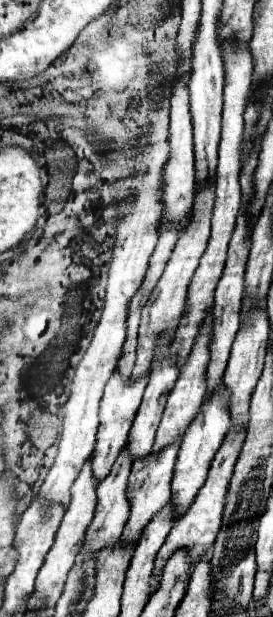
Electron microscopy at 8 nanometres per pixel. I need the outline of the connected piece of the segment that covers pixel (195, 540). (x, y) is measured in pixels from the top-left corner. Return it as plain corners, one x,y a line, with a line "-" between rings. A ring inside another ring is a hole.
231,424
225,438
223,438
223,444
219,446
213,462
211,462
211,468
209,468
209,474
207,474
207,480
205,484
201,486
201,490
197,492
193,504
187,508
187,512
183,516
179,516
175,520
175,526
171,528
165,544
161,546
159,554
157,556
163,556
163,560
167,562
167,558
171,556
171,552
175,552
175,548
183,548
187,546
187,550
191,552
191,562
197,562
203,554
207,554
207,550
211,548
211,544
215,542
217,538
217,532
221,528
221,520
223,520
223,512
225,512
225,502
227,502
227,490
229,490
229,482
231,482
231,476
233,476
233,468
235,468
235,462
239,458
239,452
241,452
241,446
243,446
243,440
245,440
245,434
247,430
239,424

